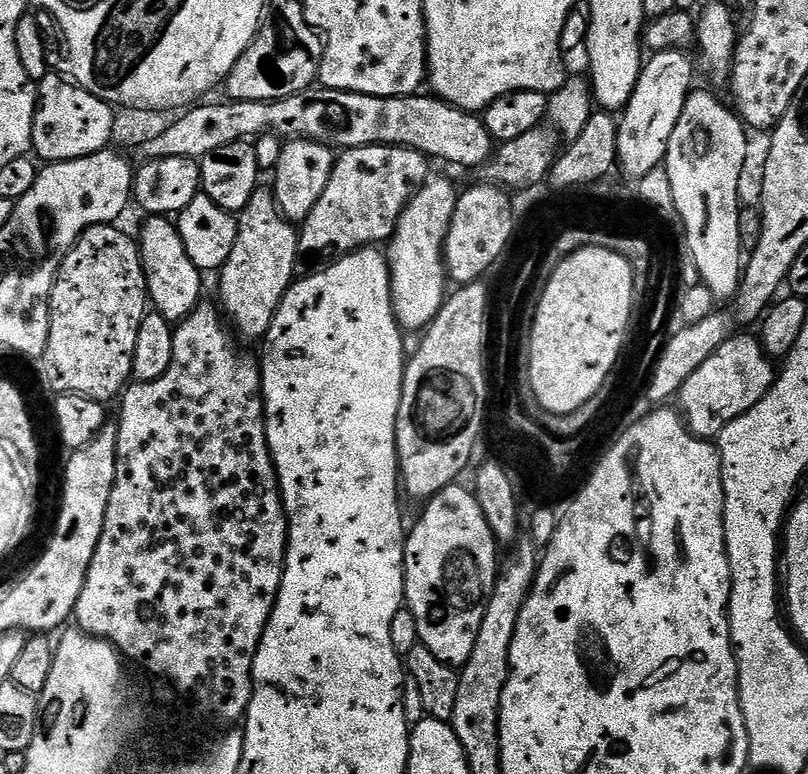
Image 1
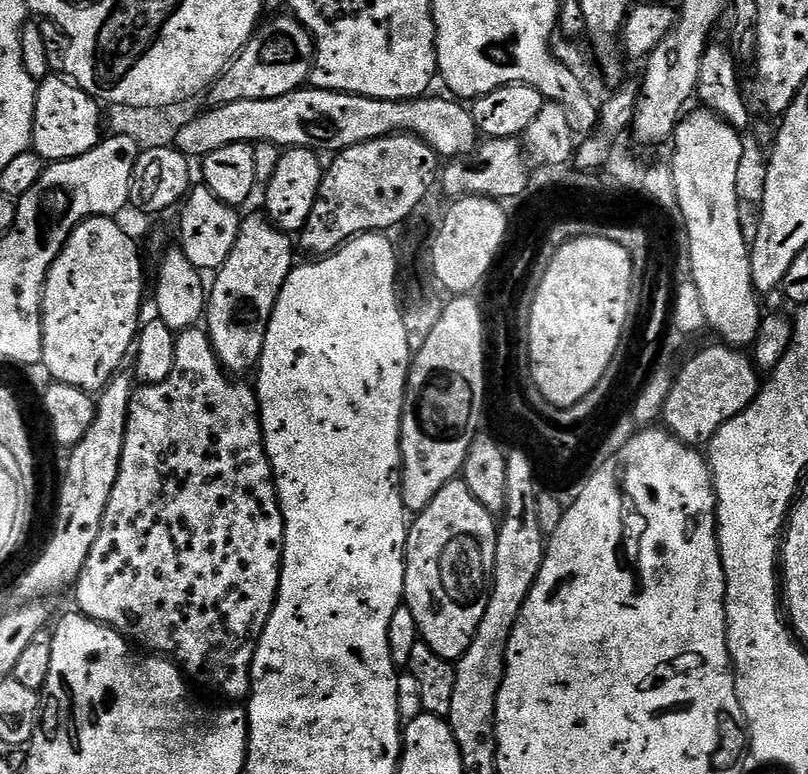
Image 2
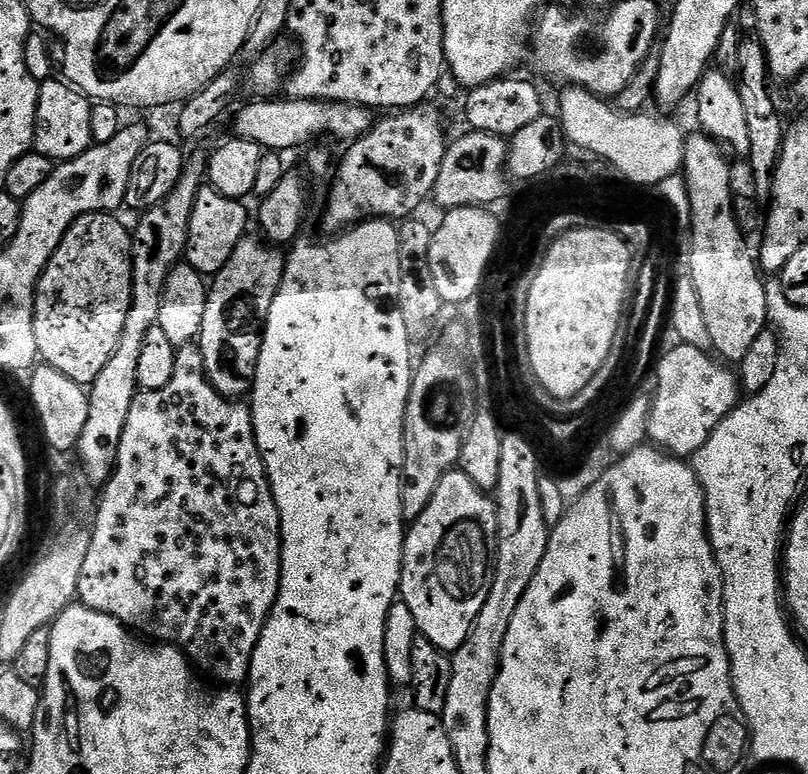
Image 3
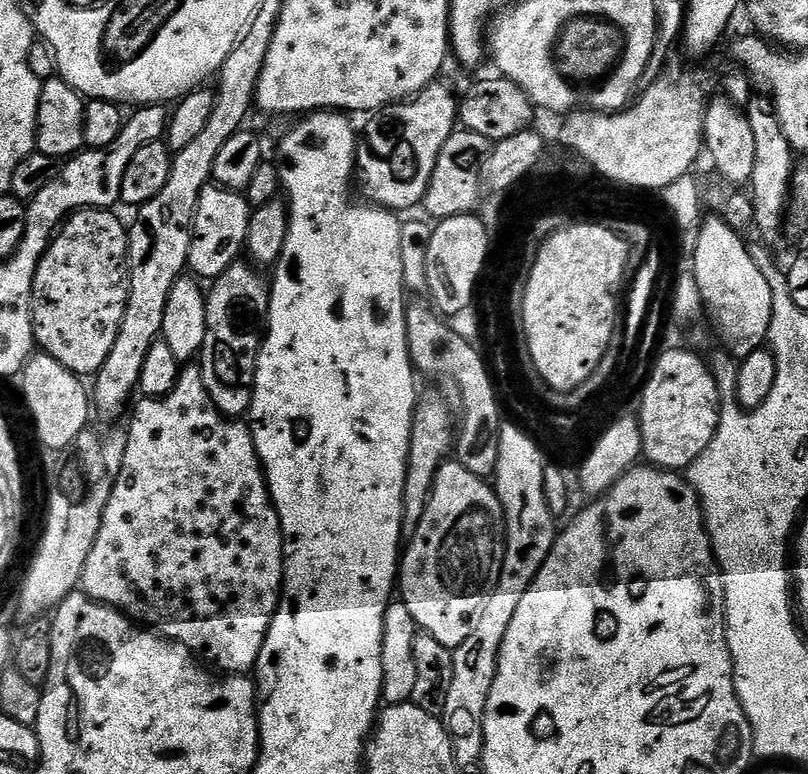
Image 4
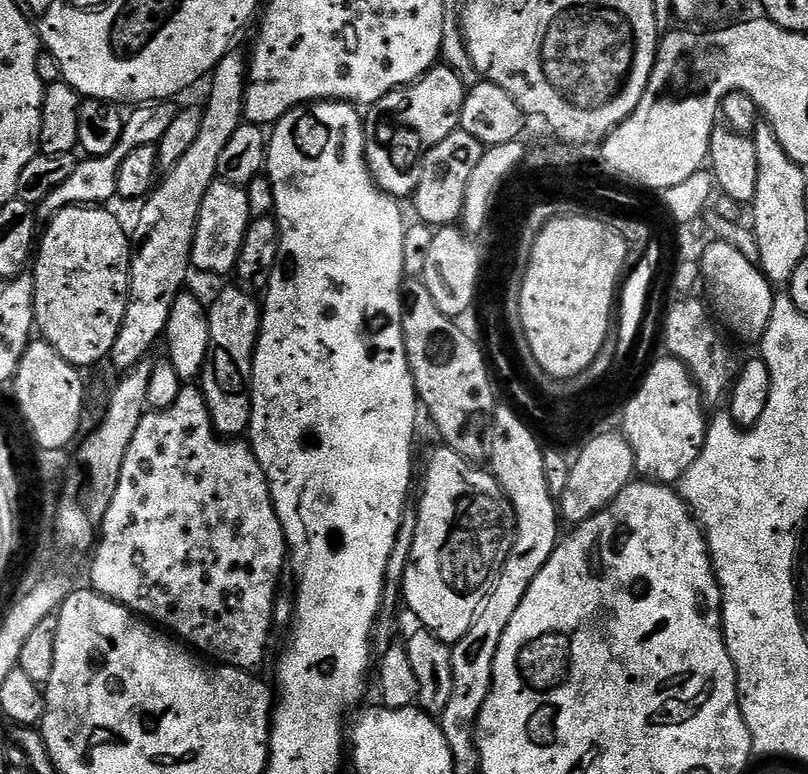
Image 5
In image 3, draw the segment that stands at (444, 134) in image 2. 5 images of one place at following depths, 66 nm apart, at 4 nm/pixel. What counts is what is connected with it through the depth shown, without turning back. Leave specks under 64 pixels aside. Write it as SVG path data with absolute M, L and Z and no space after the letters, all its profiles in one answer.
M260 98L256 104L248 104L236 116L235 135L241 140L254 142L262 150L281 154L287 148L308 144L319 136L333 136L336 140L351 142L359 140L371 131L373 113L357 104L335 104L329 100L293 100L291 98Z

